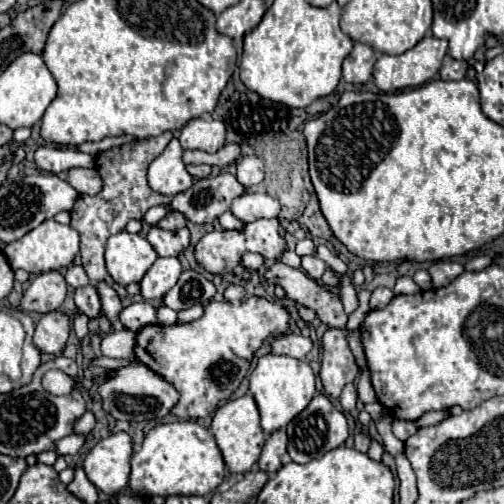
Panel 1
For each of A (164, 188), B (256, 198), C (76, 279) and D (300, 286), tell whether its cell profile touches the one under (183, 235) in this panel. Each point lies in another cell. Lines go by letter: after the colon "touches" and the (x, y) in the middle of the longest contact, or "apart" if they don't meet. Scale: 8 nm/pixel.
A: apart
B: apart
C: apart
D: apart

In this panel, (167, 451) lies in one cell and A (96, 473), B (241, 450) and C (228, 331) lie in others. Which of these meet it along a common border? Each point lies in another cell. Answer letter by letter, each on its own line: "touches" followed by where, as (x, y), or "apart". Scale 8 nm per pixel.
A: touches (130, 470)
B: touches (219, 448)
C: touches (187, 418)

